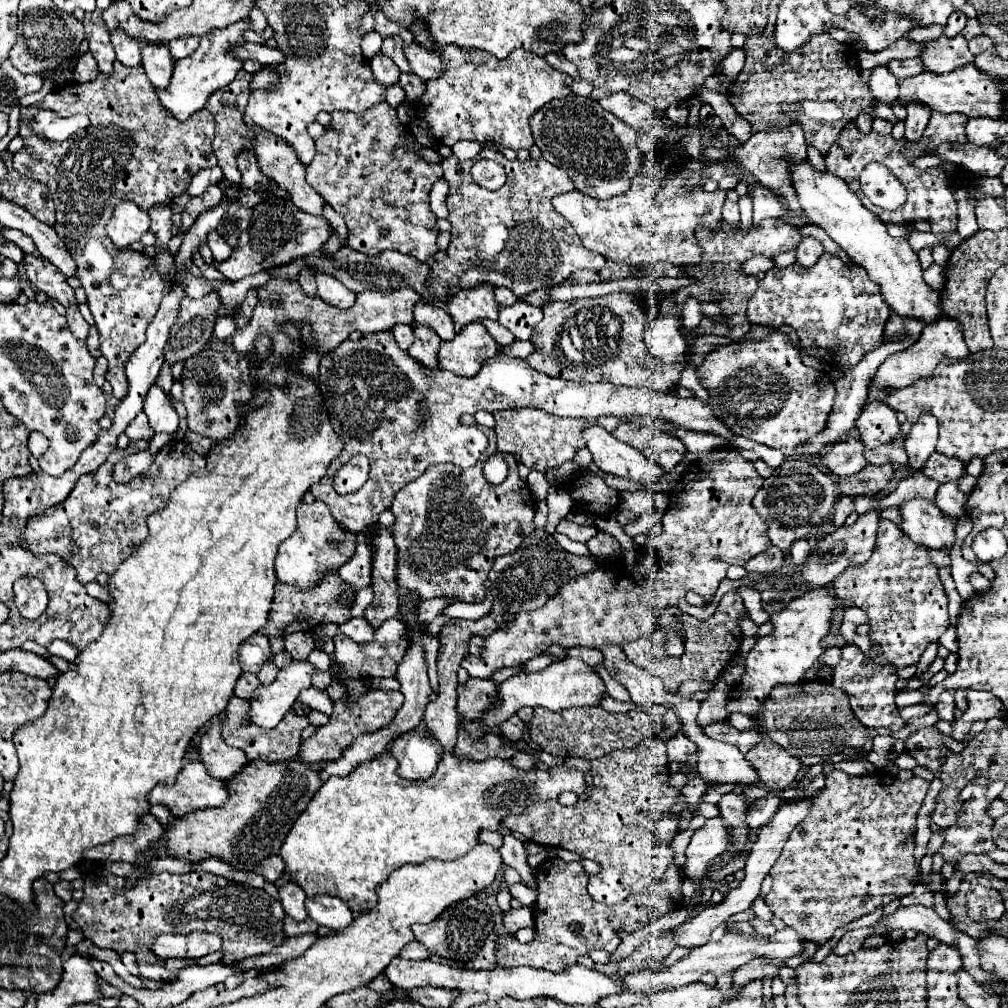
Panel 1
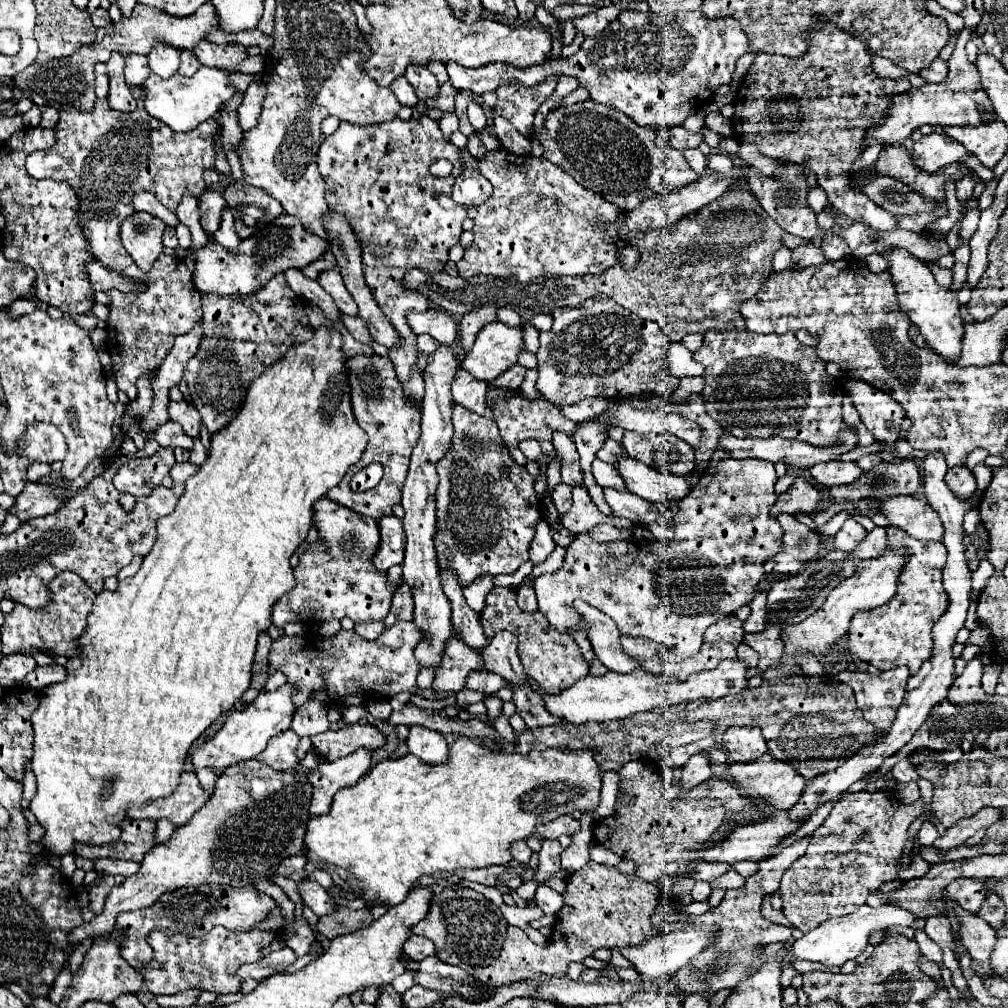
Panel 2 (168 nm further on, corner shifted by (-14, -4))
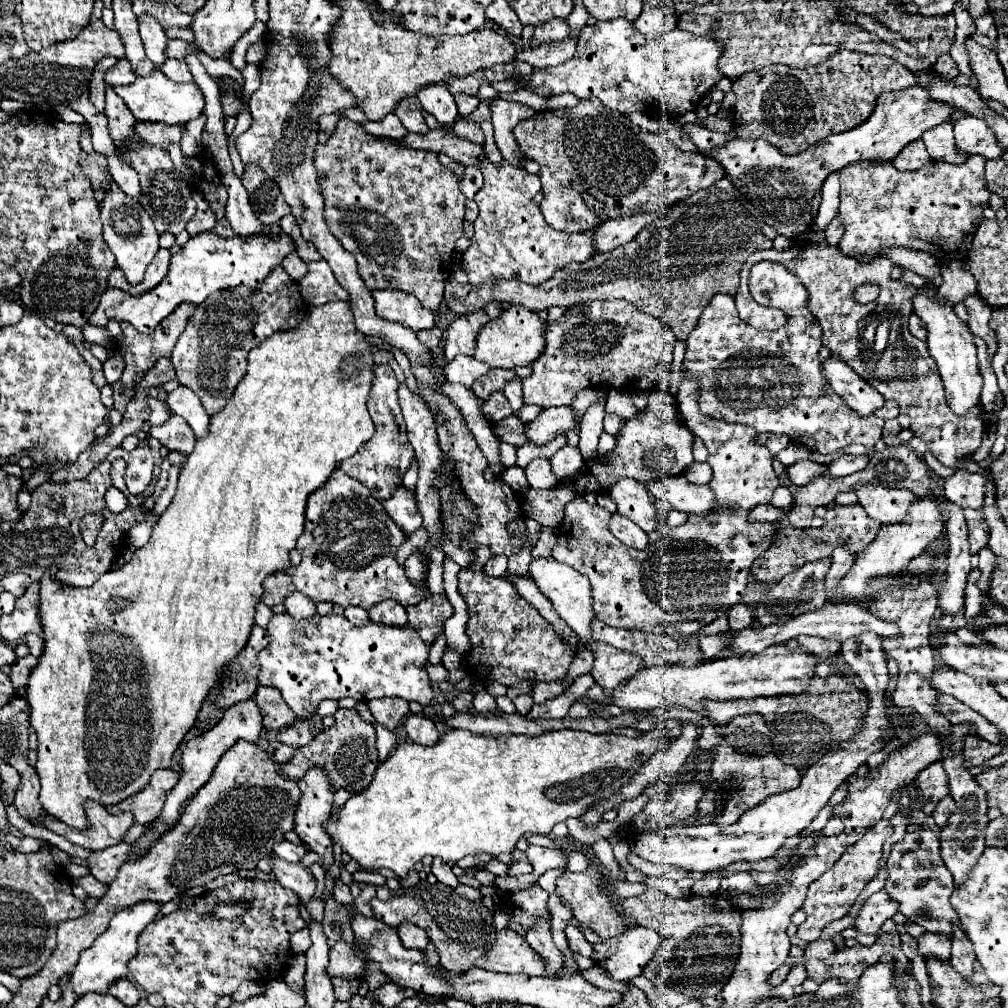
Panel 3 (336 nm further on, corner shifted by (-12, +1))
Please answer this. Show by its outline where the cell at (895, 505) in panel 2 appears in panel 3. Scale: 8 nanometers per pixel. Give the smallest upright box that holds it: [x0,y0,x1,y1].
[856,486,918,524]

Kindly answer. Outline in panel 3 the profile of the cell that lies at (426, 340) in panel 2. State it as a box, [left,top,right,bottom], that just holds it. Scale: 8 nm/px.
[418,328,442,350]

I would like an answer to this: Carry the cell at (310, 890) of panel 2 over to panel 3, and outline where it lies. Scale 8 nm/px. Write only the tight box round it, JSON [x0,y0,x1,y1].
[272,858,316,902]

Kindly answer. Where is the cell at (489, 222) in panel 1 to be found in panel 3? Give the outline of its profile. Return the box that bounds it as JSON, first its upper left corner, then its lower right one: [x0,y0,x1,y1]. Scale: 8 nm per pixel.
[462,160,608,284]

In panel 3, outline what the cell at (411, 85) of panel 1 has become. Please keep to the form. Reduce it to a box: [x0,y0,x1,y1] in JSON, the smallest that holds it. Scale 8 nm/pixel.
[454,94,480,116]

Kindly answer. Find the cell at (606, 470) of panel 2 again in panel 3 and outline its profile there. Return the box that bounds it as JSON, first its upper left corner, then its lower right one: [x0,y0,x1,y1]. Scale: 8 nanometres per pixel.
[578,402,604,462]

